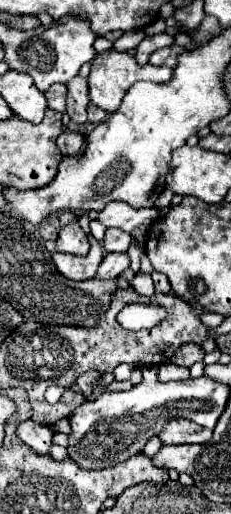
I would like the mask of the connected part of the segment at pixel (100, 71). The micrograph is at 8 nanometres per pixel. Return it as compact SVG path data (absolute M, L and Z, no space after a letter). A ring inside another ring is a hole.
M107 50L103 54L97 54L95 60L93 60L93 66L91 66L91 74L89 74L89 96L91 96L91 102L107 112L115 112L119 106L121 106L121 100L123 96L127 94L127 90L137 82L137 80L149 80L149 82L157 82L157 84L165 84L169 82L173 76L173 70L171 68L165 68L165 66L153 66L153 64L145 64L145 66L139 66L137 60L127 54L127 52L117 52L117 50Z

